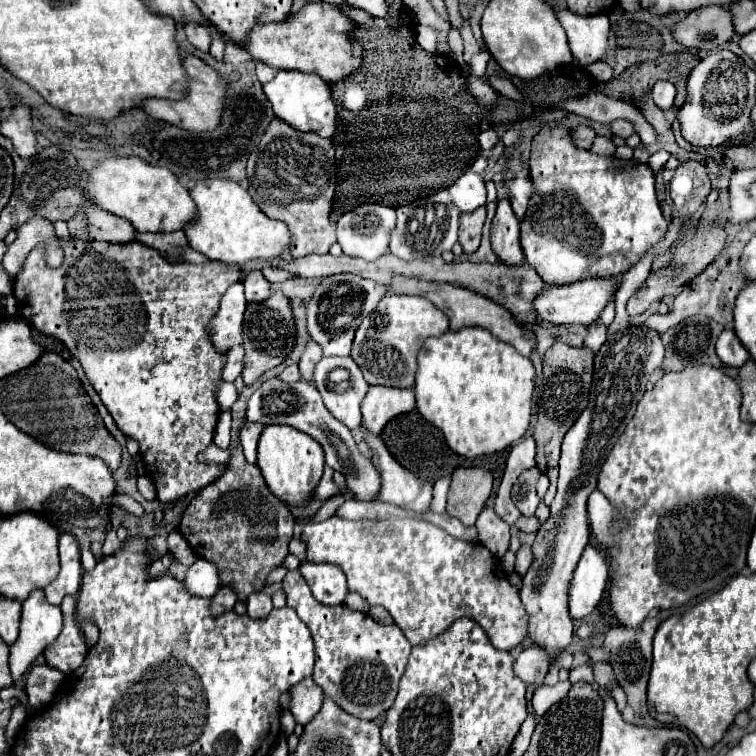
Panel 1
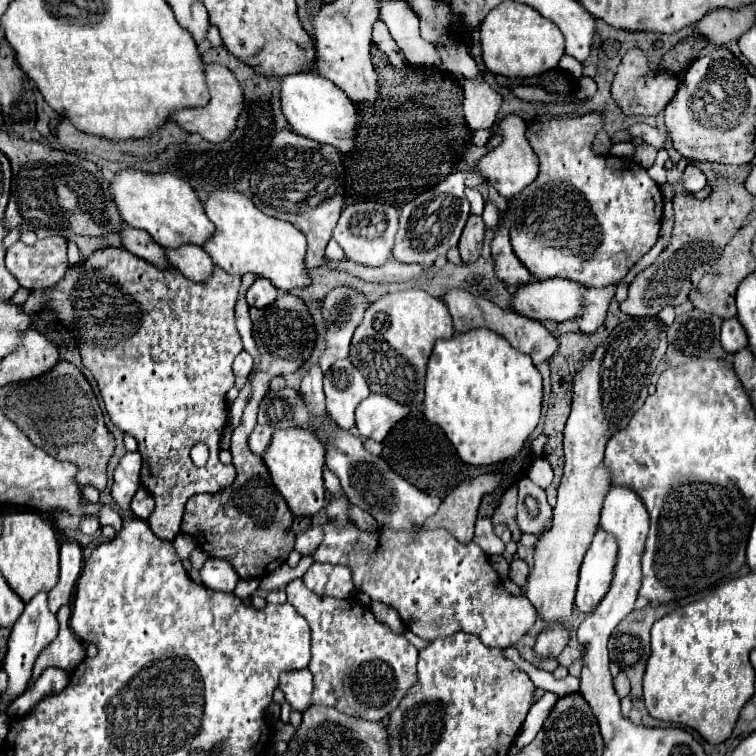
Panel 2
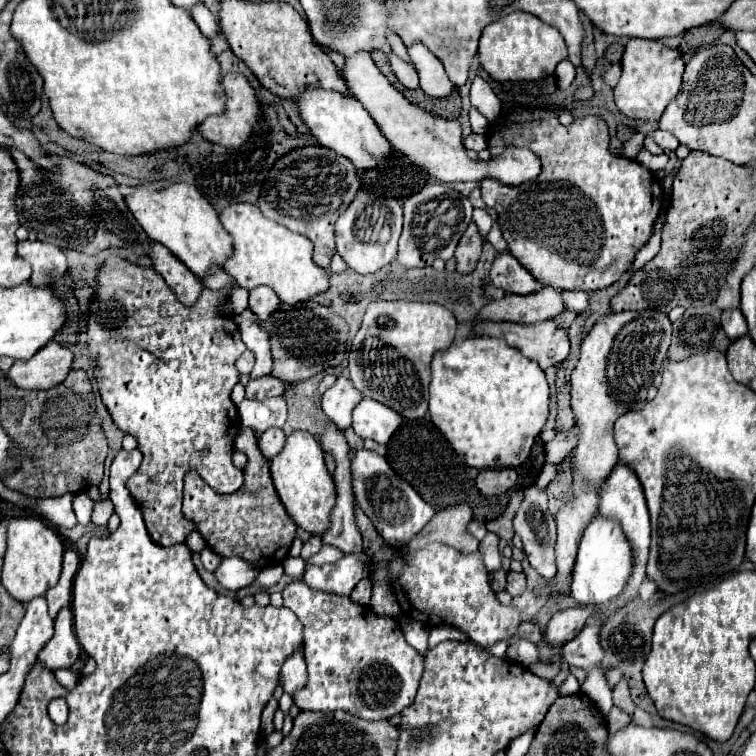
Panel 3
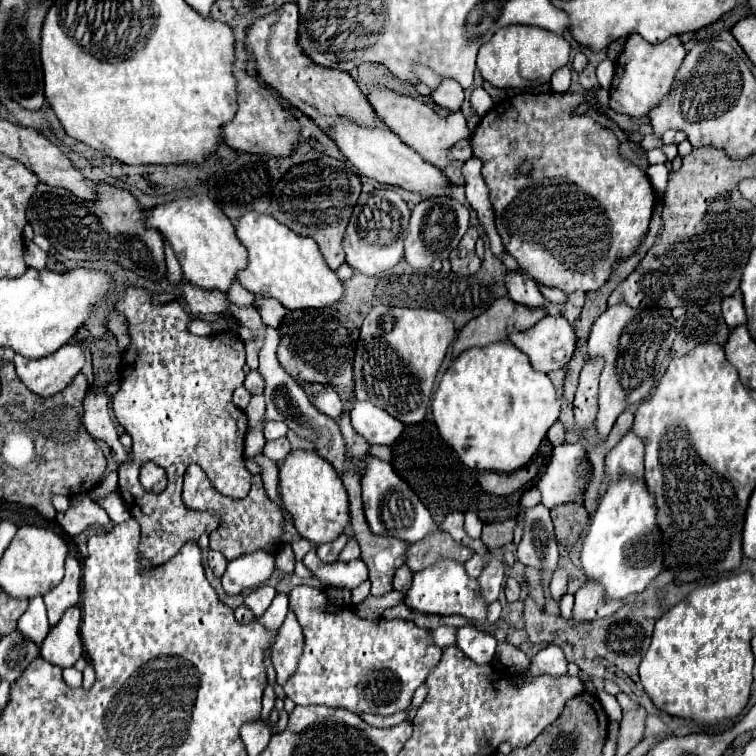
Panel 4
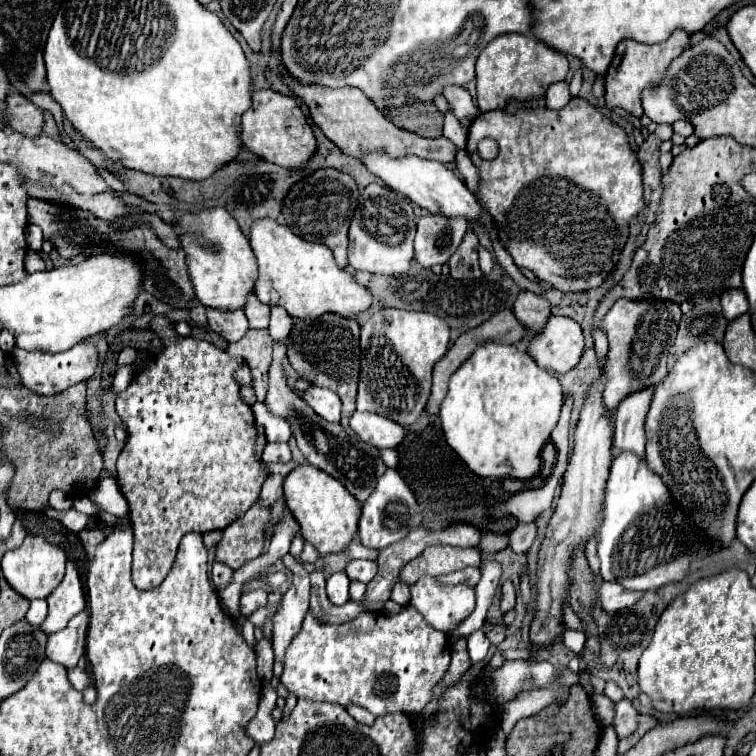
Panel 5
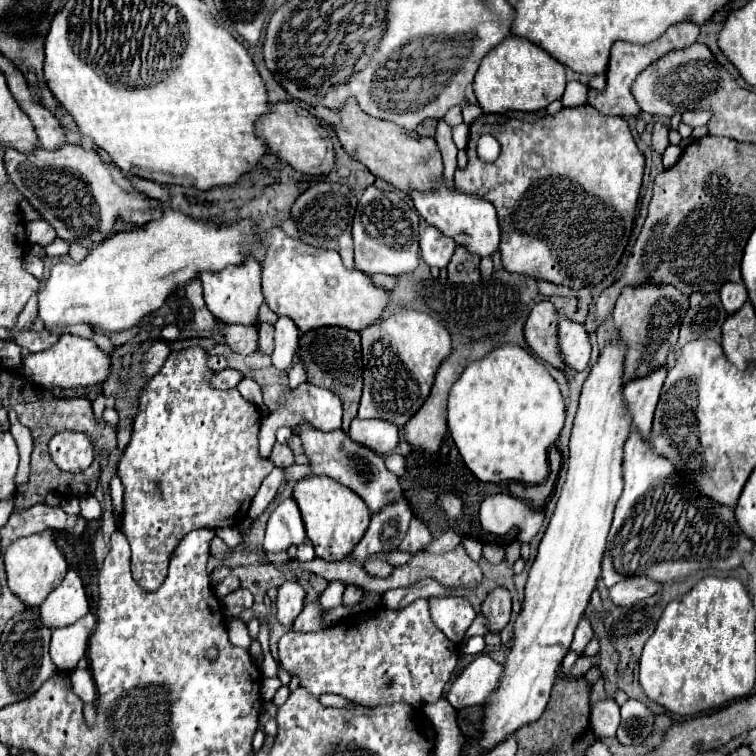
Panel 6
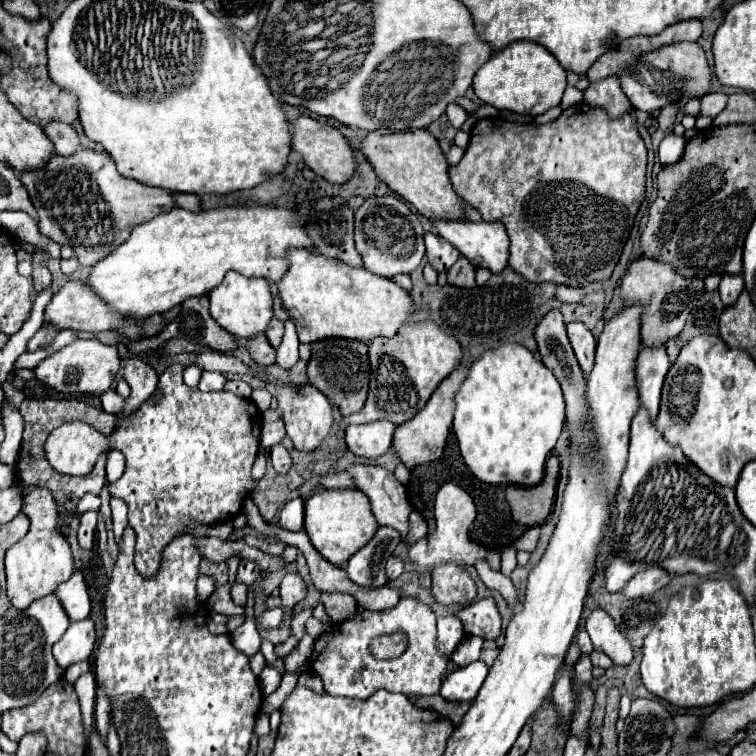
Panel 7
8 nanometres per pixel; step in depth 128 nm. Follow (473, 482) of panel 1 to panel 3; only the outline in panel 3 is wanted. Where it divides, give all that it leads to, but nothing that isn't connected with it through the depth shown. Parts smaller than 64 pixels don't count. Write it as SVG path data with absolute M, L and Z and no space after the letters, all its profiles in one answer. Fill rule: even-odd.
M496 468L496 470L482 470L476 478L480 492L484 494L504 494L516 484L516 470L514 468ZM462 502L456 506L448 506L432 516L432 520L412 538L406 546L408 550L424 548L430 542L442 542L454 546L456 550L470 554L478 548L478 540L468 532L468 524L472 520L472 506Z

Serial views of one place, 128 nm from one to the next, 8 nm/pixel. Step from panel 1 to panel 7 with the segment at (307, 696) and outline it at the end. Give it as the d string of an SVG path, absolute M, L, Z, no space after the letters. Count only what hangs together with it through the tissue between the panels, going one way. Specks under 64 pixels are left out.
M288 572L280 584L280 598L282 598L282 608L286 612L292 612L292 608L304 600L306 596L306 582L298 576L298 572Z

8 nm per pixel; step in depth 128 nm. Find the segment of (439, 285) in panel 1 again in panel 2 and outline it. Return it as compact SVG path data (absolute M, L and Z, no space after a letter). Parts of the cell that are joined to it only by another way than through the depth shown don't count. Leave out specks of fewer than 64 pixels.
M454 288L450 292L446 292L442 296L442 302L448 306L450 314L452 314L452 320L454 320L454 330L456 332L468 332L472 328L490 328L492 332L504 336L514 348L518 348L520 352L528 354L534 364L540 364L540 362L546 362L556 350L558 350L558 340L536 320L530 320L526 316L520 316L512 310L504 310L500 306L496 306L494 302L486 300L486 298L480 298L480 296L474 296L466 290L460 290L460 288Z

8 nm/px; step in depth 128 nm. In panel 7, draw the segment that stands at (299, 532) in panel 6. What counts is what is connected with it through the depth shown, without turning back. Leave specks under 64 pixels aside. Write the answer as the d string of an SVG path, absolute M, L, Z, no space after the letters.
M294 498L284 504L284 508L280 510L280 516L278 516L278 524L280 524L280 528L290 530L290 532L300 532L304 528L302 498Z

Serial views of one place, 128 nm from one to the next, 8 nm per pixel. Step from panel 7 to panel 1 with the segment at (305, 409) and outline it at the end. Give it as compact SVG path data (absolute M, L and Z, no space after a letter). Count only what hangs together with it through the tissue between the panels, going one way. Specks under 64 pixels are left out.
M322 356L322 360L314 368L314 386L322 394L322 400L324 400L326 408L334 414L334 418L338 418L350 430L354 430L362 424L360 404L366 396L368 382L362 378L360 368L356 366L356 362L350 356L346 356L346 358L342 358L342 356Z

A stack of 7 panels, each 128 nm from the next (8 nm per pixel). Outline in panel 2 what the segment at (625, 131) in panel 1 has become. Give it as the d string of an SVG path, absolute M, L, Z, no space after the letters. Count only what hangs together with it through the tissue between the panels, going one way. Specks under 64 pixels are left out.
M636 122L636 124L632 124L632 126L628 128L628 132L630 132L634 138L640 138L640 140L652 144L652 146L658 148L658 150L664 148L664 140L666 140L666 136L664 136L658 128L652 128L652 126L644 124L644 122Z

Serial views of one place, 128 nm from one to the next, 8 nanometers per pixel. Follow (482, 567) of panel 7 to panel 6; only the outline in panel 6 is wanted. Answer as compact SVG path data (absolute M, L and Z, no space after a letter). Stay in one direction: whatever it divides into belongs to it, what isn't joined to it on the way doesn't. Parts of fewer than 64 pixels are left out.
M464 537L462 540L462 544L465 547L468 555L472 560L478 562L478 560L482 557L483 544L479 540L470 537Z

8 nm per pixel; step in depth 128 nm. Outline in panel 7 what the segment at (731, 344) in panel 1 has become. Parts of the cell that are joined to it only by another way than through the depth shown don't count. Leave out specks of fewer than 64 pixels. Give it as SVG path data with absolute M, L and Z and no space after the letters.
M724 276L718 292L720 292L724 306L734 306L742 290L744 290L744 278L742 276Z

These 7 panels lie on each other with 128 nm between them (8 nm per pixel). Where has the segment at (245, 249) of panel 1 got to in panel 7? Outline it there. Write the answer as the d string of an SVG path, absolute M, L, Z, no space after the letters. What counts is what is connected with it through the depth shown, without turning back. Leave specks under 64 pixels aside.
M288 248L286 260L288 270L274 286L276 296L298 328L300 342L340 336L368 344L378 336L394 336L414 308L406 290L364 268L346 266L308 248Z

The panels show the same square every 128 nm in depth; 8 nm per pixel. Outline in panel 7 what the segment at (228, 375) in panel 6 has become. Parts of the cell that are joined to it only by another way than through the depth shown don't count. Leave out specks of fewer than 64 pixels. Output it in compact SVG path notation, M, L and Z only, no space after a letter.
M204 372L200 378L200 390L204 392L214 392L214 390L224 390L226 376L220 372Z

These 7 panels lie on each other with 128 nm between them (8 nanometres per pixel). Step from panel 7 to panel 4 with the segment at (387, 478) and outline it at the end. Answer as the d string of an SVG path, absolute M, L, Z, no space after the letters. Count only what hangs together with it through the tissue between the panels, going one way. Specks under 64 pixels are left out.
M264 326L264 332L262 332L262 348L260 348L260 376L264 378L266 382L266 390L264 390L264 396L266 396L266 420L282 420L288 424L288 428L292 428L298 436L304 436L308 440L312 440L316 444L316 452L328 460L336 472L344 472L344 440L342 440L342 434L338 430L338 424L320 414L314 404L308 400L308 396L304 394L304 390L296 384L296 380L292 376L288 376L284 372L284 368L278 364L276 360L276 346L278 346L278 332L270 326Z

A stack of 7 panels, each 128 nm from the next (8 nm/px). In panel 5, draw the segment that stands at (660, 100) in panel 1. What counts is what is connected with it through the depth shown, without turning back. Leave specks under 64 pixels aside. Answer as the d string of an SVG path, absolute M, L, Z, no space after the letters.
M676 30L666 42L660 44L642 44L636 40L624 40L616 46L616 56L614 62L610 64L608 72L606 72L606 106L614 108L620 106L624 110L628 110L630 114L634 114L636 118L642 116L642 92L646 88L654 88L662 78L664 72L668 70L668 64L680 56L686 48L690 46L690 34L684 30Z

